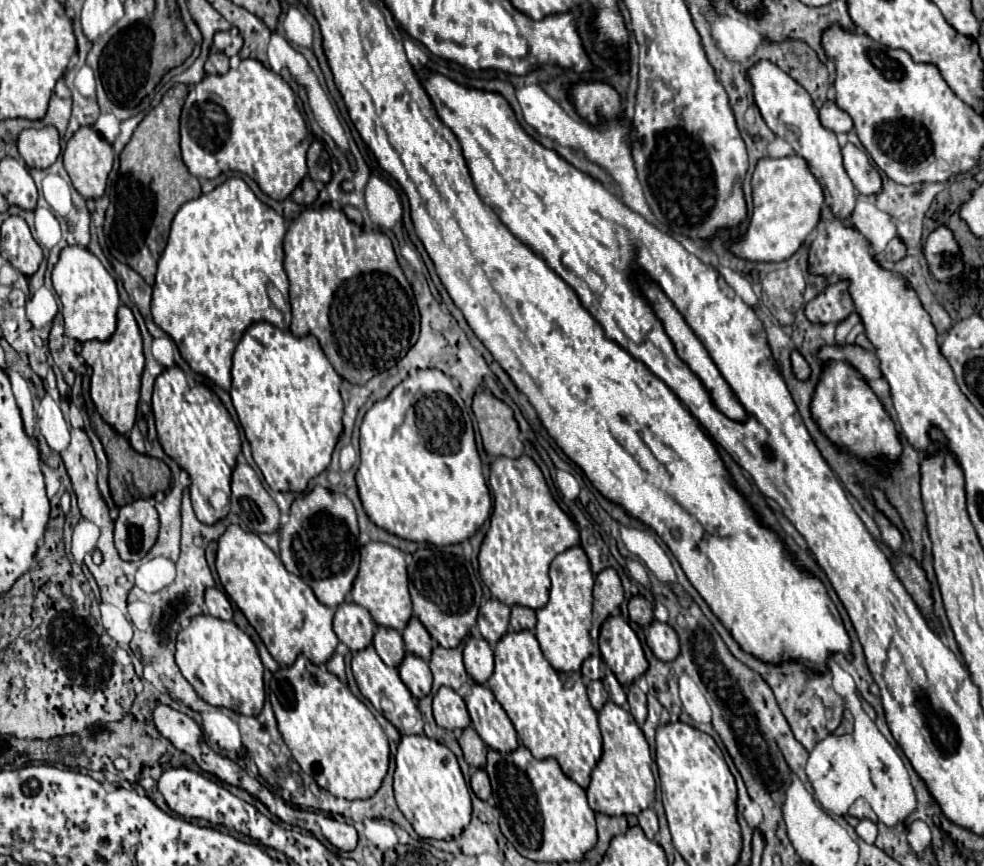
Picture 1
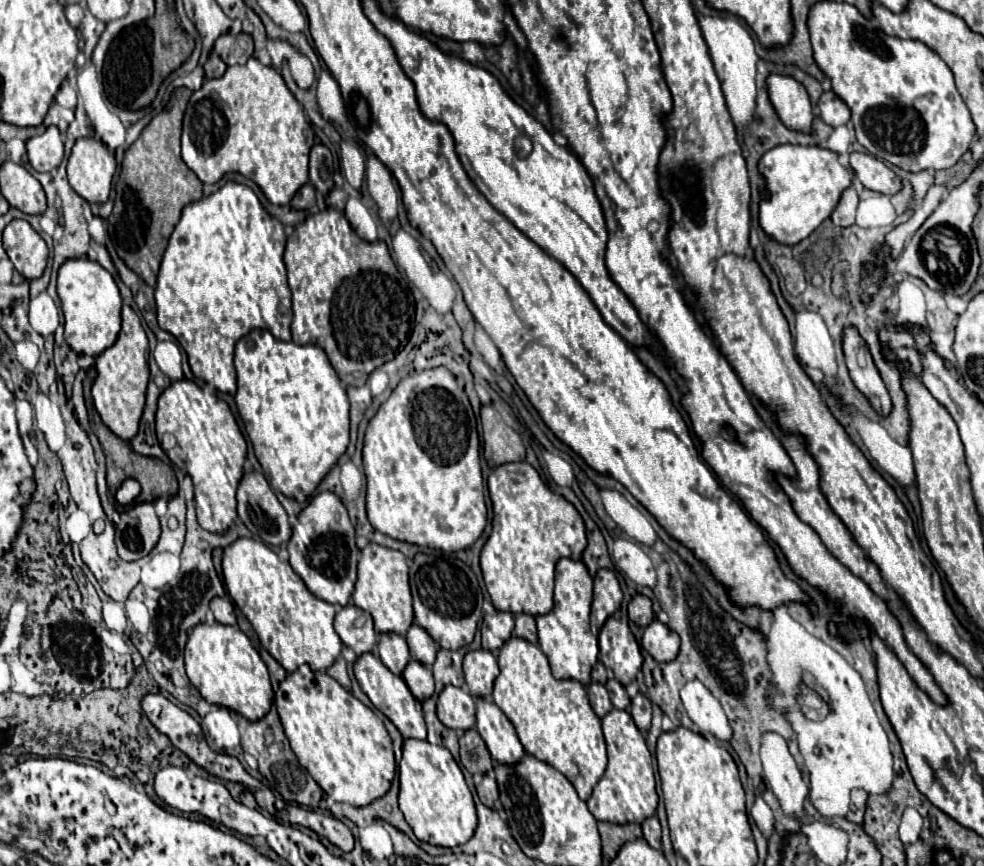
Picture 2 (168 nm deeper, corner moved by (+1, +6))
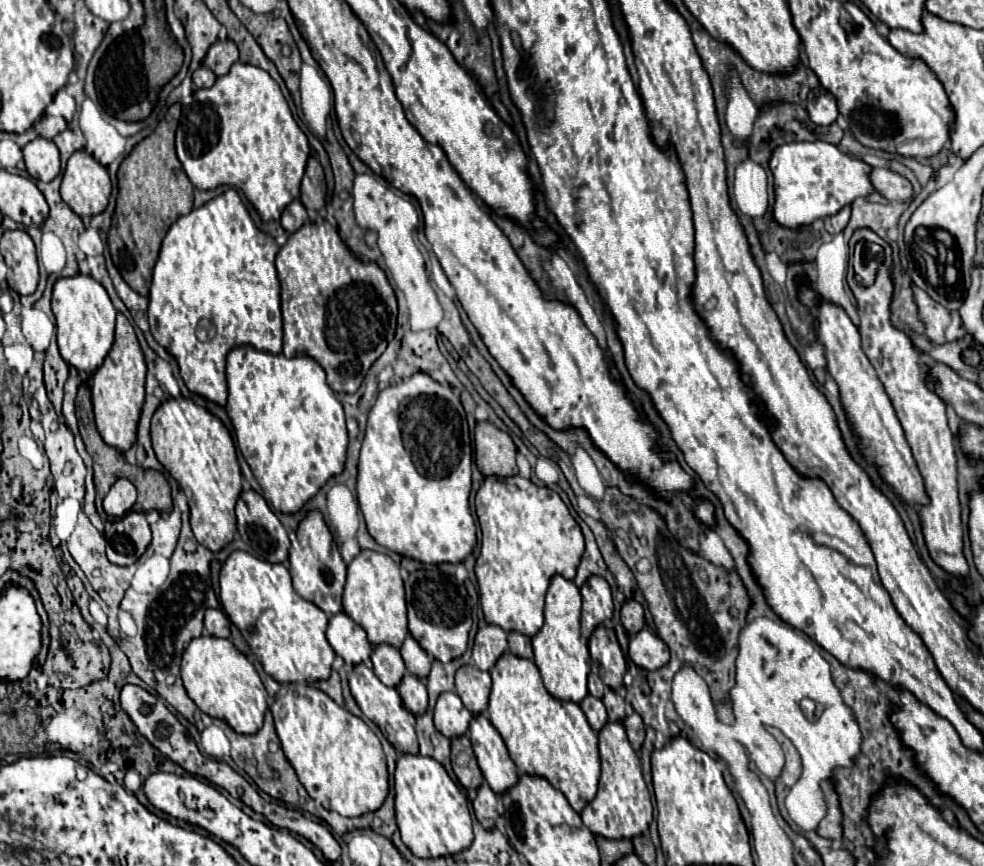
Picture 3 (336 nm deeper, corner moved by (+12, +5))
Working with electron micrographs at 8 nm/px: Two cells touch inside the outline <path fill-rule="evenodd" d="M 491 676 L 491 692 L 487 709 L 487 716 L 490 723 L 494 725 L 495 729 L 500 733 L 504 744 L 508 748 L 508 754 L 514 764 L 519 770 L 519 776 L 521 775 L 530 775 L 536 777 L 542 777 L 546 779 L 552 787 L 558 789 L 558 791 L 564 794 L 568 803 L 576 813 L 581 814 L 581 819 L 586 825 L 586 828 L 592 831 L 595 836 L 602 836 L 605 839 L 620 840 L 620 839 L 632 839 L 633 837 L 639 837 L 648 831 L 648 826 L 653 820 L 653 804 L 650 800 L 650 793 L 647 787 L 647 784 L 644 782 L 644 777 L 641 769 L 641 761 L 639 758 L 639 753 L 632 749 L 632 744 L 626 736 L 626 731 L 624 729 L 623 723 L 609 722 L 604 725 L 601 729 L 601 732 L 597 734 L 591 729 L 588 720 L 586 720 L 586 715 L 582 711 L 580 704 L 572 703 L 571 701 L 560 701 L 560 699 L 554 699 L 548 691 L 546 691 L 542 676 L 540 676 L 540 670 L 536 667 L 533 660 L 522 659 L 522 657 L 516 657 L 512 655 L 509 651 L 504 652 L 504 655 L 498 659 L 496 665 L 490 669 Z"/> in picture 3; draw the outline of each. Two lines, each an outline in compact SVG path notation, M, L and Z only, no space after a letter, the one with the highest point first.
M509 651L504 652L504 655L498 659L496 665L489 672L491 692L486 714L490 723L502 736L504 744L508 748L508 754L519 770L519 776L530 775L546 779L552 787L564 794L576 813L582 814L582 810L598 792L601 760L598 734L591 729L580 704L554 699L546 691L540 670L534 661L516 657Z
M609 722L598 732L601 777L594 799L582 810L581 819L595 836L620 840L639 837L653 820L653 804L641 769L639 753L632 749L623 723Z

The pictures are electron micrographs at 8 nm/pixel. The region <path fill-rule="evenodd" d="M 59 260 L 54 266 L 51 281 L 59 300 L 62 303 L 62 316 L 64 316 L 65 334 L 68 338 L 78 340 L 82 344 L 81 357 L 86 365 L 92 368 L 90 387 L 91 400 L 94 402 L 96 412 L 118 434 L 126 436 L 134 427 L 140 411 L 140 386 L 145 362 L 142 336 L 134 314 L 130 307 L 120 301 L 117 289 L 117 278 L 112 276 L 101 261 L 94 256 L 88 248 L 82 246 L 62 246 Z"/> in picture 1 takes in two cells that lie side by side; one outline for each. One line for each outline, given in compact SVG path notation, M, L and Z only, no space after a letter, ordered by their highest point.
M62 246L59 260L54 266L51 281L62 303L65 334L68 338L84 342L108 341L117 326L117 313L121 305L117 278L112 276L101 261L88 248Z
M122 304L117 313L116 331L108 341L92 340L82 344L81 357L92 368L90 387L91 400L96 412L118 434L126 436L134 427L140 411L140 386L145 362L142 336L130 307Z

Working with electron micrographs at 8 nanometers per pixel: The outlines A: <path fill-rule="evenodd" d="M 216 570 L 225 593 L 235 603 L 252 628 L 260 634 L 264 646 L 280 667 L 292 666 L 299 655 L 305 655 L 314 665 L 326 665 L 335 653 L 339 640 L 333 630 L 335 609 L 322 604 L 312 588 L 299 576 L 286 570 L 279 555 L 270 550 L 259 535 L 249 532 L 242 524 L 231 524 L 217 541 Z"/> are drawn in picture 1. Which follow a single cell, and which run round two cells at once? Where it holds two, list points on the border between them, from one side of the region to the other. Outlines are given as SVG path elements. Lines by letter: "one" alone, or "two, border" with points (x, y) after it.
A: one

